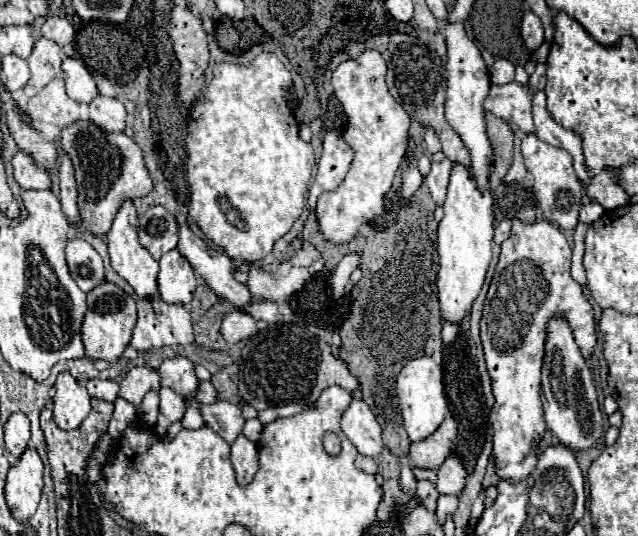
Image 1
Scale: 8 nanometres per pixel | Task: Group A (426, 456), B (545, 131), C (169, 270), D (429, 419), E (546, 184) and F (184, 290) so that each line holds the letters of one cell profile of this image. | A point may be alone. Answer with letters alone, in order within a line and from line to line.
A
B
C F
D
E

